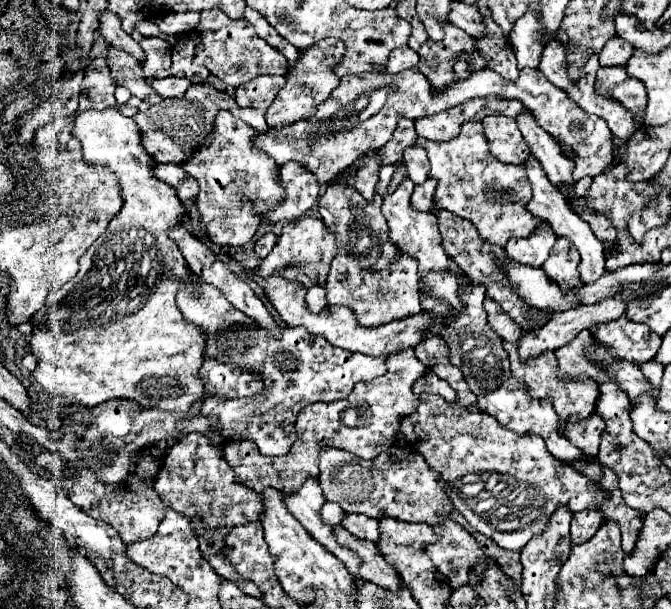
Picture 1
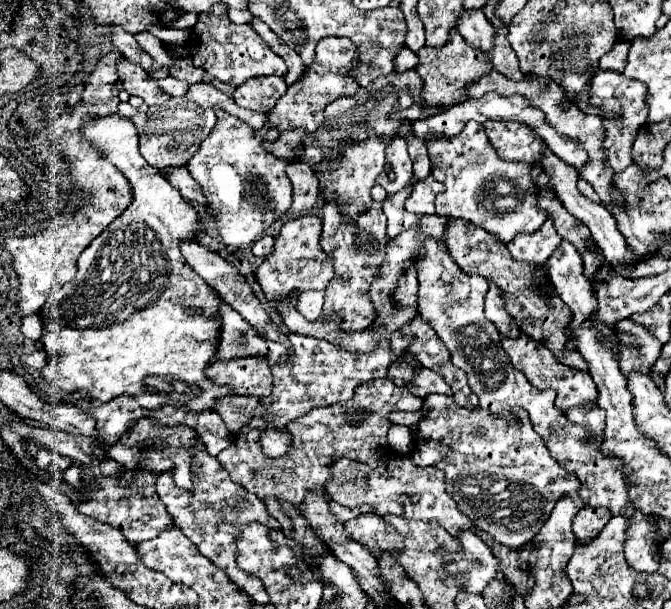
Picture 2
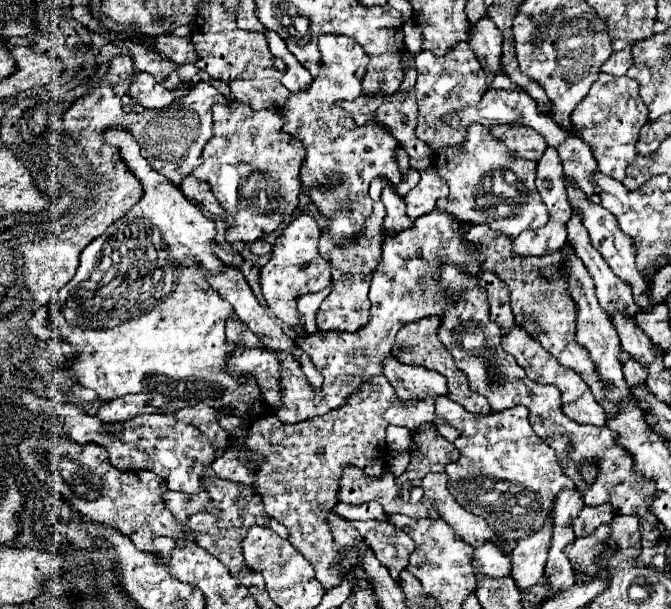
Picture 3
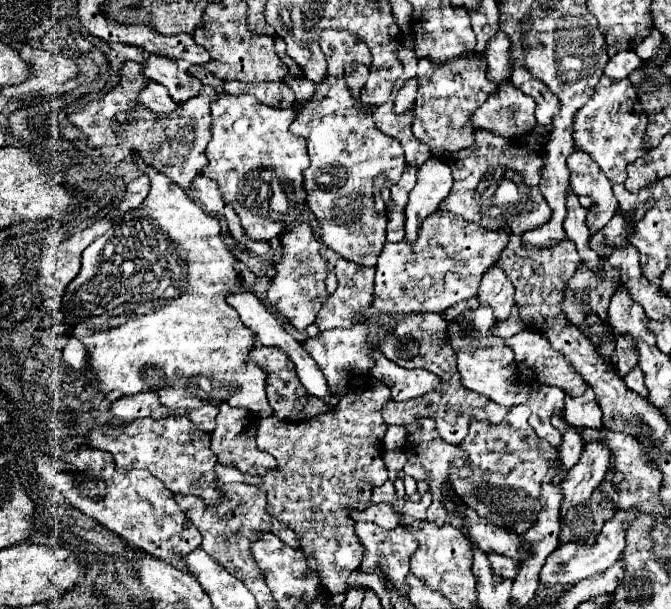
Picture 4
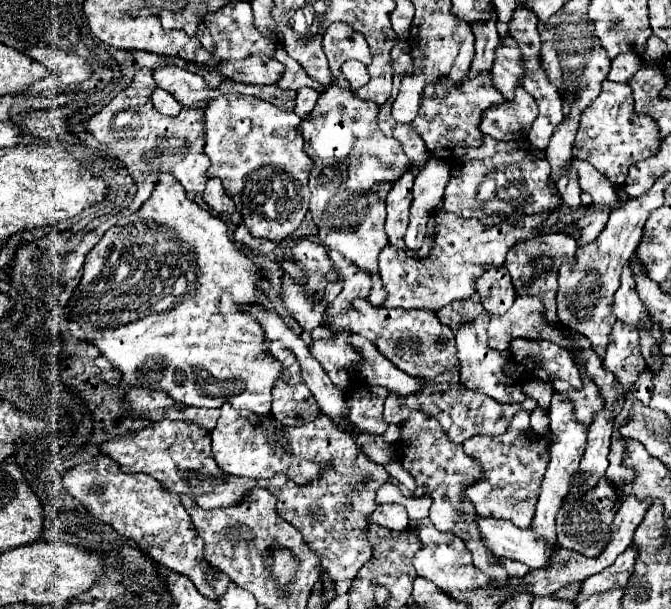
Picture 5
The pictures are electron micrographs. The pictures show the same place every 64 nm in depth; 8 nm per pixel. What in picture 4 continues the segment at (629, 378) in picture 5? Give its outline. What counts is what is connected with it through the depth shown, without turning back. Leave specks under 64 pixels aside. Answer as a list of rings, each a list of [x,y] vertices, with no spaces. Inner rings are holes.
[[[614,330],[614,340],[616,340],[616,350],[612,354],[612,364],[616,364],[620,376],[626,376],[630,372],[630,368],[634,368],[638,364],[638,356],[634,352],[634,342],[628,336],[620,336]]]

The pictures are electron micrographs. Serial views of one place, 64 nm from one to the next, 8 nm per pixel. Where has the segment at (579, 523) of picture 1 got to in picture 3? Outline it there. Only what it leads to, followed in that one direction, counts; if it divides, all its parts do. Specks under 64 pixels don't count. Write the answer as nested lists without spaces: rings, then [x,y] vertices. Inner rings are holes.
[[[610,504],[584,506],[580,510],[580,514],[572,520],[572,528],[574,528],[576,536],[590,536],[598,526],[610,524],[612,518],[614,518],[614,512],[612,512]]]

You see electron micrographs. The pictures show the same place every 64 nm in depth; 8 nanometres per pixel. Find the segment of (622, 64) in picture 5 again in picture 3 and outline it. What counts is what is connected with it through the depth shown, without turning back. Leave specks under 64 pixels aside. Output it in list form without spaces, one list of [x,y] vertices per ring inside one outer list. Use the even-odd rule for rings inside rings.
[[[624,48],[624,50],[620,50],[620,52],[614,52],[614,54],[602,64],[602,72],[612,74],[612,76],[624,76],[626,70],[630,68],[630,64],[632,64],[630,48]]]

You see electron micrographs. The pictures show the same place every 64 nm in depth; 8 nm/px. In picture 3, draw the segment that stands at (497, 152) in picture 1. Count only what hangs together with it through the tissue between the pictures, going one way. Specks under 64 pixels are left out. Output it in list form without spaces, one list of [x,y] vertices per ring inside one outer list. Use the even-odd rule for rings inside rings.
[[[496,124],[496,128],[490,128],[490,132],[516,158],[538,162],[540,156],[544,154],[544,148],[548,148],[544,138],[528,126],[524,126],[524,128],[498,128],[498,124]]]

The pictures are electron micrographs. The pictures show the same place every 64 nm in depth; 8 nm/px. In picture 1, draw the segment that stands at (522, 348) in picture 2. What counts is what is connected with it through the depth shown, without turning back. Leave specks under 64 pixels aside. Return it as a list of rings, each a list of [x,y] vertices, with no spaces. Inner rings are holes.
[[[504,342],[504,350],[508,352],[508,358],[510,358],[510,364],[512,364],[512,376],[514,380],[520,380],[524,386],[526,386],[526,392],[532,396],[532,398],[552,398],[552,406],[556,410],[556,414],[560,416],[560,430],[566,428],[570,416],[578,416],[580,420],[588,418],[594,408],[596,408],[596,400],[598,400],[598,384],[594,380],[588,380],[588,378],[580,378],[580,380],[572,380],[572,382],[564,382],[560,380],[556,374],[554,374],[554,368],[556,368],[556,358],[554,358],[554,352],[542,352],[538,358],[534,360],[528,360],[528,362],[522,362],[518,358],[518,352],[516,352],[516,344],[506,344]]]

